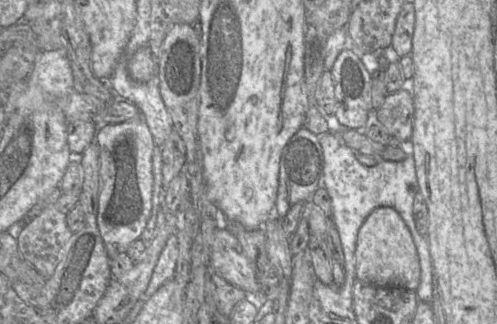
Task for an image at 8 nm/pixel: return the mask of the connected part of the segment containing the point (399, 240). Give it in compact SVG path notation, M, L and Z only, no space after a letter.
M391 207L374 209L361 226L355 252L356 279L378 286L399 286L416 291L420 283L420 263L410 230Z

